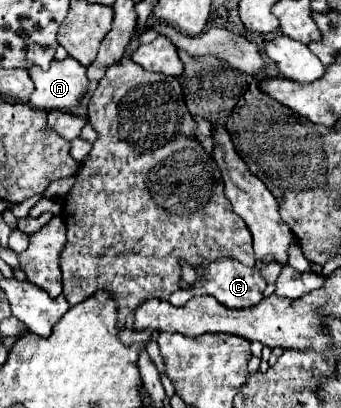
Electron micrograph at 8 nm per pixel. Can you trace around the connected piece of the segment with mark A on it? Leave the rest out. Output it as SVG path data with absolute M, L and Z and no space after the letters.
M70 56L64 60L52 60L48 70L32 66L28 74L34 82L30 106L48 112L72 110L88 88L86 68Z

